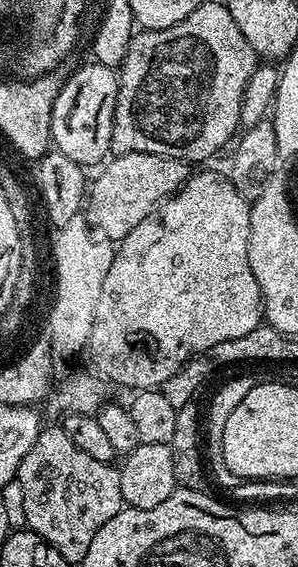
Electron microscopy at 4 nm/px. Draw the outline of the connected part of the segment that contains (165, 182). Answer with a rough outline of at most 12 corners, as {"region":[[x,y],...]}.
{"region":[[111,156],[88,185],[93,228],[118,243],[192,176],[188,161]]}

